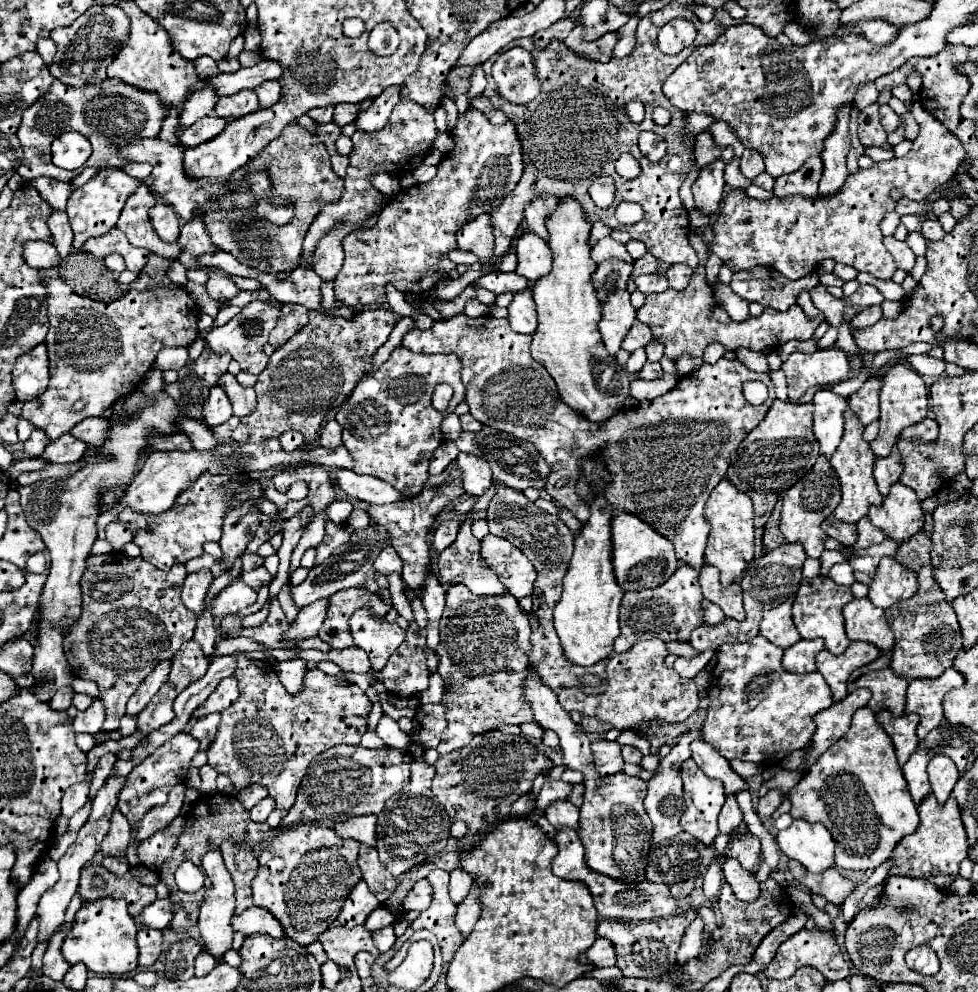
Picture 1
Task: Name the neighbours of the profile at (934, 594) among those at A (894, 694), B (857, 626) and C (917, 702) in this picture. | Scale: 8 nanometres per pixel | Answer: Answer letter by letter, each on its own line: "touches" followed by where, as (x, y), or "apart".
A: touches (898, 674)
B: touches (890, 629)
C: touches (933, 677)

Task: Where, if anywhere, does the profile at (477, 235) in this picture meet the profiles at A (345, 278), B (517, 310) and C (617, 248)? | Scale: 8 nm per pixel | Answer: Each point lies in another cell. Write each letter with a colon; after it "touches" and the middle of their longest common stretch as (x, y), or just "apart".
A: touches (467, 223)
B: apart
C: apart

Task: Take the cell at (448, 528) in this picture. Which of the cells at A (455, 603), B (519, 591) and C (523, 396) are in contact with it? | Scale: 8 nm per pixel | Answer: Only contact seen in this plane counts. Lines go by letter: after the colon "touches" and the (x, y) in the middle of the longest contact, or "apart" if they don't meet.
A: apart
B: apart
C: apart

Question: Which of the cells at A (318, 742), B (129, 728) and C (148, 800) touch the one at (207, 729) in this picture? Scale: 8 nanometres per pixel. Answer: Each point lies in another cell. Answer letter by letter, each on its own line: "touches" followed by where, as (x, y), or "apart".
A: touches (216, 731)
B: apart
C: touches (196, 739)

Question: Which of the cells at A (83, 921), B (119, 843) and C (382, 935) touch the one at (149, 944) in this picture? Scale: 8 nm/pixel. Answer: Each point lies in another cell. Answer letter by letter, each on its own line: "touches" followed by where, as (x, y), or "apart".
A: touches (136, 945)
B: apart
C: apart

